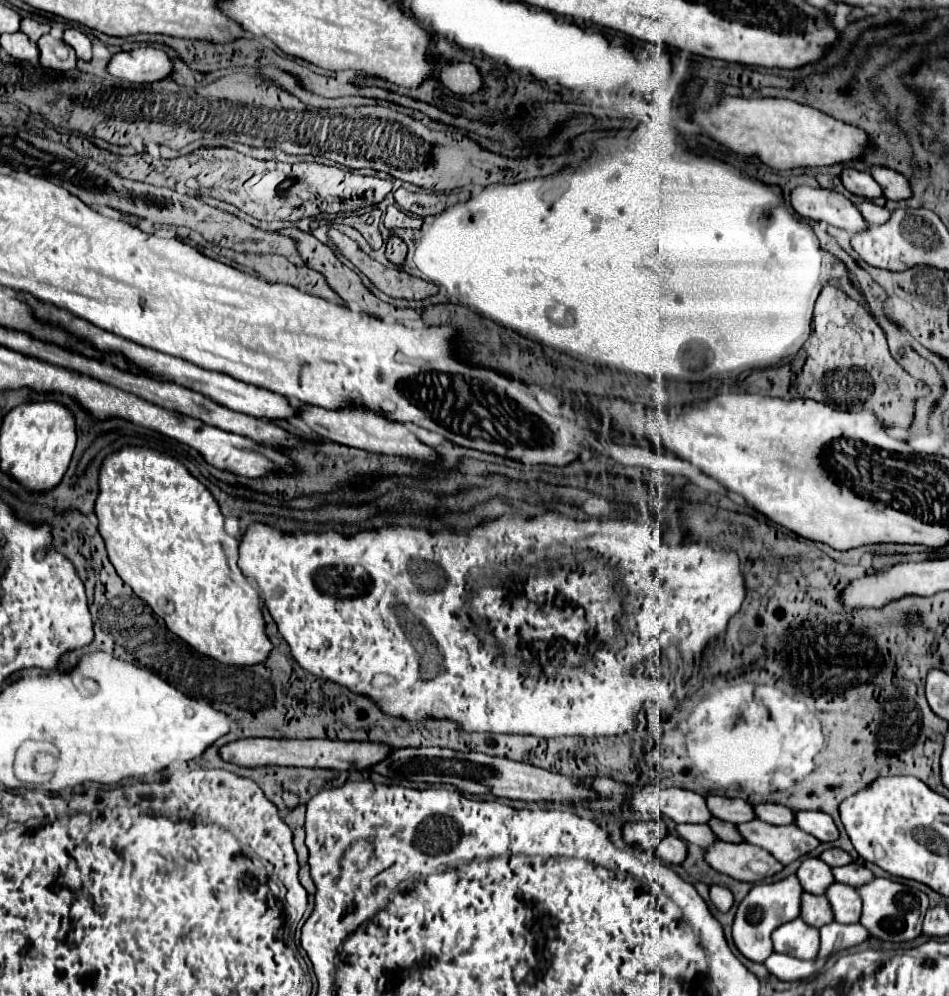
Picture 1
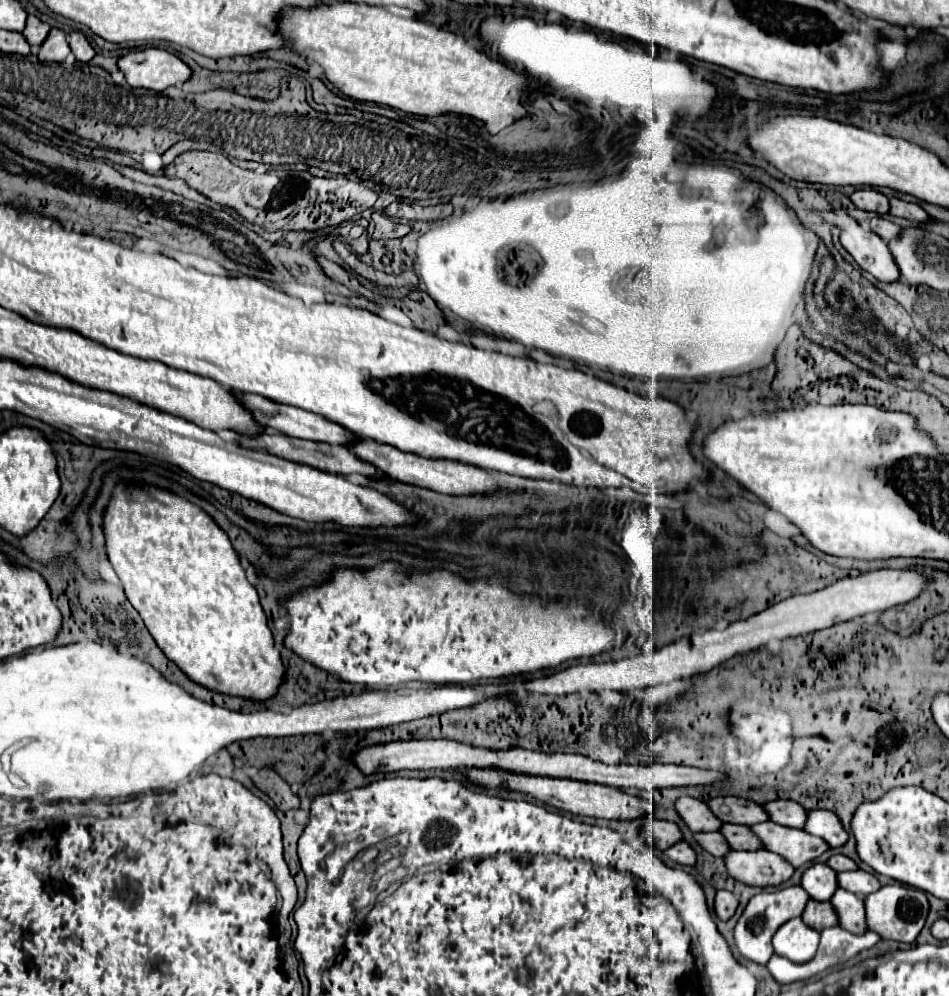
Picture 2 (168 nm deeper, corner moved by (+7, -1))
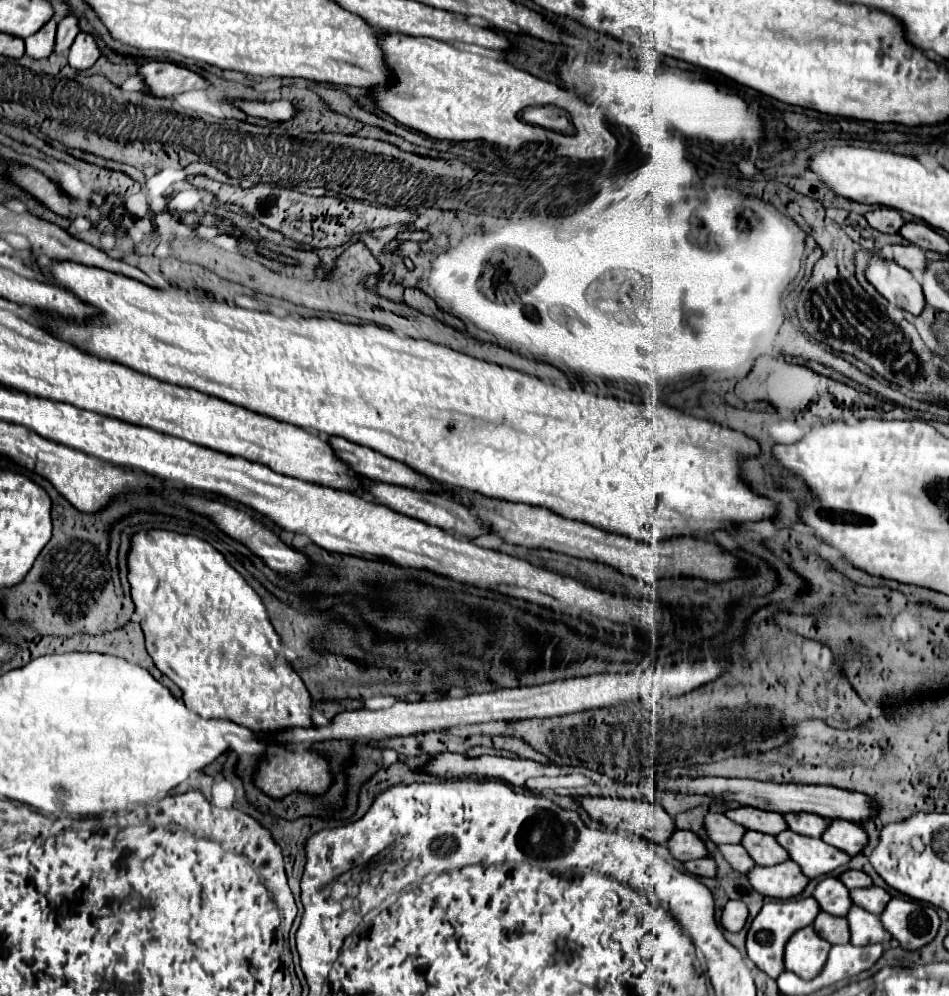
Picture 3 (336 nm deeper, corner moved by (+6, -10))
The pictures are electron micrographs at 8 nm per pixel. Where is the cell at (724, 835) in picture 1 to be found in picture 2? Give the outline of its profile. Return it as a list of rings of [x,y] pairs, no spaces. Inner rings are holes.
[[[723,824],[719,828],[719,832],[725,836],[725,840],[729,842],[731,850],[759,850],[759,848],[763,848],[759,838],[755,834],[751,834],[749,826]]]

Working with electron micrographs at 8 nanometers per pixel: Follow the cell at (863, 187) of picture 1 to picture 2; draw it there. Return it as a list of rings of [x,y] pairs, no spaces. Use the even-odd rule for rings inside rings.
[[[863,188],[863,190],[855,190],[851,196],[851,202],[867,212],[879,212],[879,216],[889,212],[889,200],[885,194],[881,194],[875,188]]]

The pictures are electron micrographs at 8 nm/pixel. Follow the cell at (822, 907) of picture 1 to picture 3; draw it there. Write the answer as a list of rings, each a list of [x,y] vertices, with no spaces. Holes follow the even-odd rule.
[[[820,913],[814,921],[814,931],[826,939],[832,945],[844,945],[850,943],[850,931],[848,931],[848,921],[844,917],[832,917],[828,913]]]

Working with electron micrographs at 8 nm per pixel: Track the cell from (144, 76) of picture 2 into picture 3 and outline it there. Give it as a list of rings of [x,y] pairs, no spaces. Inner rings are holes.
[[[166,61],[144,63],[140,67],[140,75],[144,77],[150,91],[160,97],[210,87],[210,83],[202,75],[198,75],[186,67],[180,67],[176,63],[166,63]]]

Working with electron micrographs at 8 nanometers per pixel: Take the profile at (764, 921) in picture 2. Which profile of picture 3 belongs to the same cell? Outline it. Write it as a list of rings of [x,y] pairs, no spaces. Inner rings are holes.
[[[808,897],[808,899],[786,899],[786,901],[770,901],[770,903],[766,903],[760,909],[758,917],[752,921],[752,927],[750,927],[748,937],[746,937],[748,957],[754,961],[754,965],[758,969],[762,969],[772,979],[776,979],[780,973],[786,971],[786,967],[784,967],[784,947],[786,947],[788,939],[796,933],[796,929],[812,925],[814,919],[816,919],[816,915],[820,911],[822,909],[820,909],[820,905],[816,903],[814,897]]]

